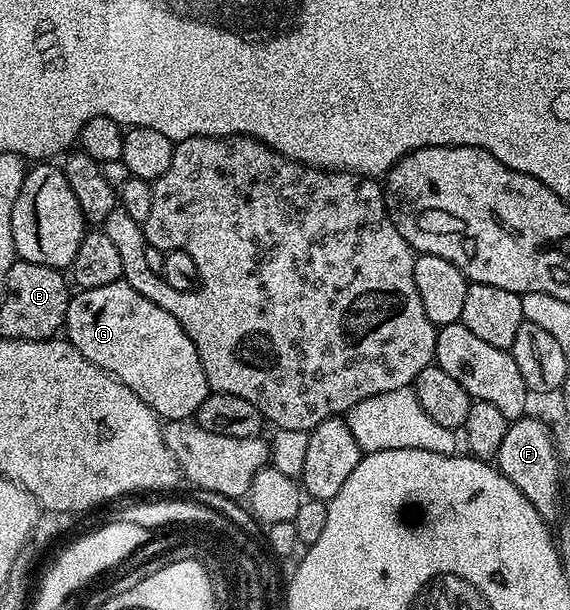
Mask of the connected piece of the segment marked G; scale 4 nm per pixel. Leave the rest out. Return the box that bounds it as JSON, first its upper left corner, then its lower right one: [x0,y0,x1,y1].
[64,280,212,422]

